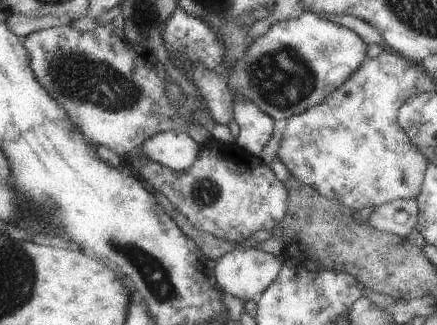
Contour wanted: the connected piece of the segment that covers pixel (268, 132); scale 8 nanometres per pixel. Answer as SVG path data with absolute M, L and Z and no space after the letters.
M233 96L233 118L240 128L234 146L248 156L262 152L270 140L276 120L244 97Z

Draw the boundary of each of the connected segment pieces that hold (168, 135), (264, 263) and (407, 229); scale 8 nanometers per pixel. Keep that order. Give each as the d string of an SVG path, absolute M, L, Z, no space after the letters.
M164 131L145 140L133 153L138 152L147 161L160 163L180 173L195 161L200 148L201 145L186 133Z
M256 247L238 248L215 261L214 276L222 293L232 294L234 298L245 303L248 300L256 300L259 294L272 284L272 281L279 275L284 261L285 258L282 255L275 256Z
M396 199L377 206L368 224L377 231L407 237L414 230L418 215L416 199Z

